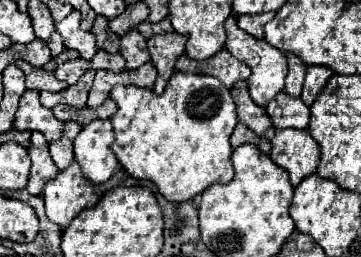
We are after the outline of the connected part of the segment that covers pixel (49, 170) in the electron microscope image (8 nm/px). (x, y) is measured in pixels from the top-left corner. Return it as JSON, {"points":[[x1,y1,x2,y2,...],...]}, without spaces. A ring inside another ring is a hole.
{"points":[[32,132,28,154,32,158,32,172,26,188,32,196,40,196,44,184,58,174,58,168,48,152,48,142,40,132]]}

